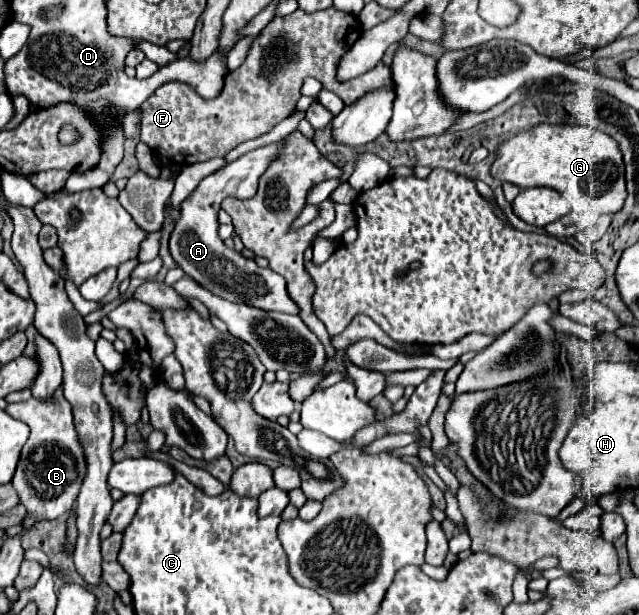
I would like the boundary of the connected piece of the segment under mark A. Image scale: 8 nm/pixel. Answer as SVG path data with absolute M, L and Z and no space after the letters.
M280 142L270 144L258 150L252 150L234 162L222 166L214 174L206 176L200 180L196 190L180 204L180 218L176 220L170 240L168 240L168 250L176 264L198 284L208 288L210 292L216 292L218 296L230 300L230 302L244 302L254 308L262 310L272 310L272 312L286 312L286 314L298 314L296 302L288 298L286 282L284 276L276 274L270 268L260 268L256 266L254 260L242 258L238 252L228 250L224 244L220 246L218 238L218 220L216 214L220 210L220 202L228 196L234 198L252 198L258 188L258 178L260 174L268 168L268 162L278 154Z

